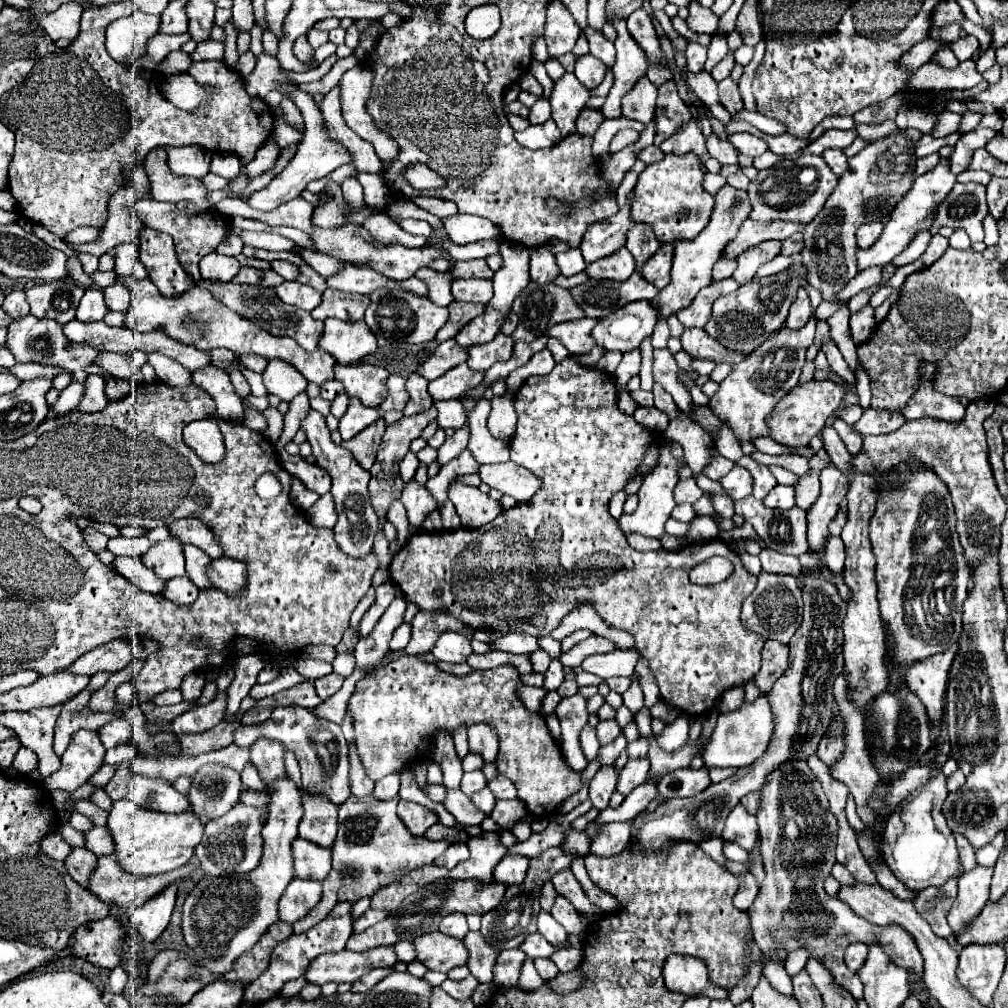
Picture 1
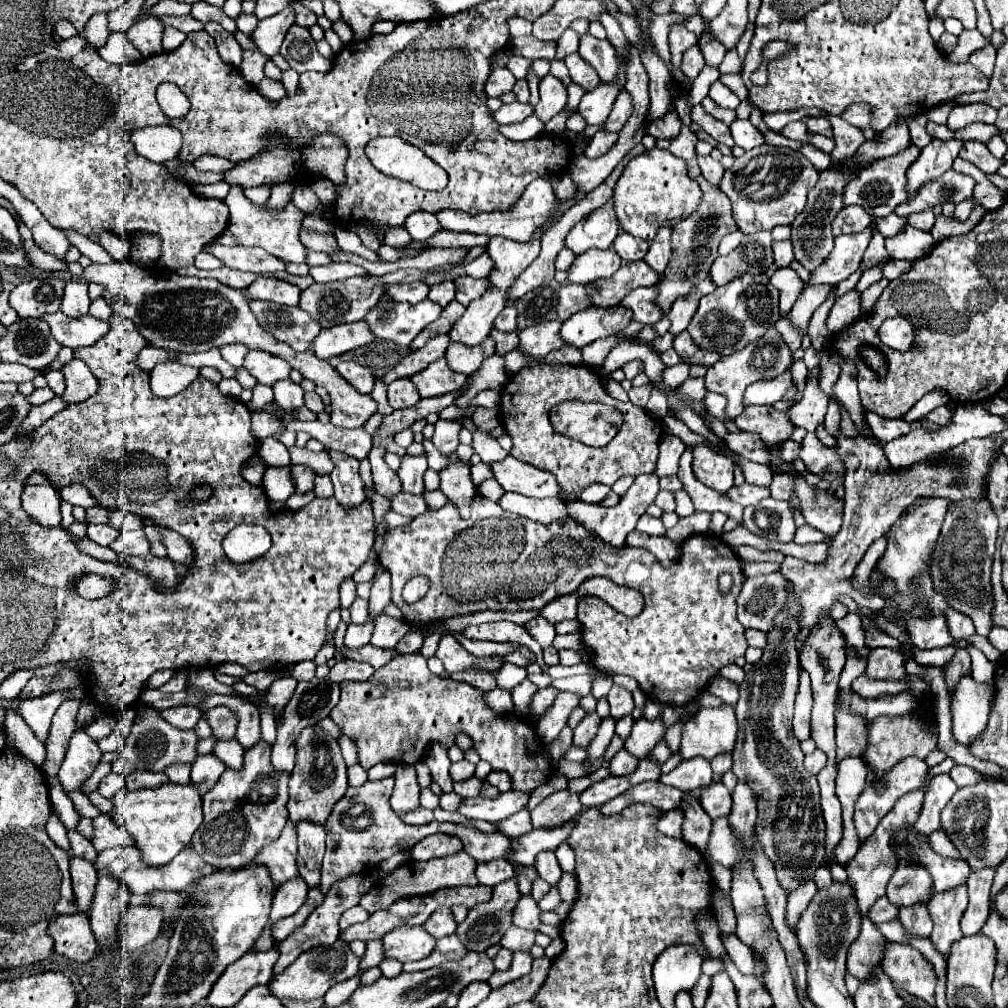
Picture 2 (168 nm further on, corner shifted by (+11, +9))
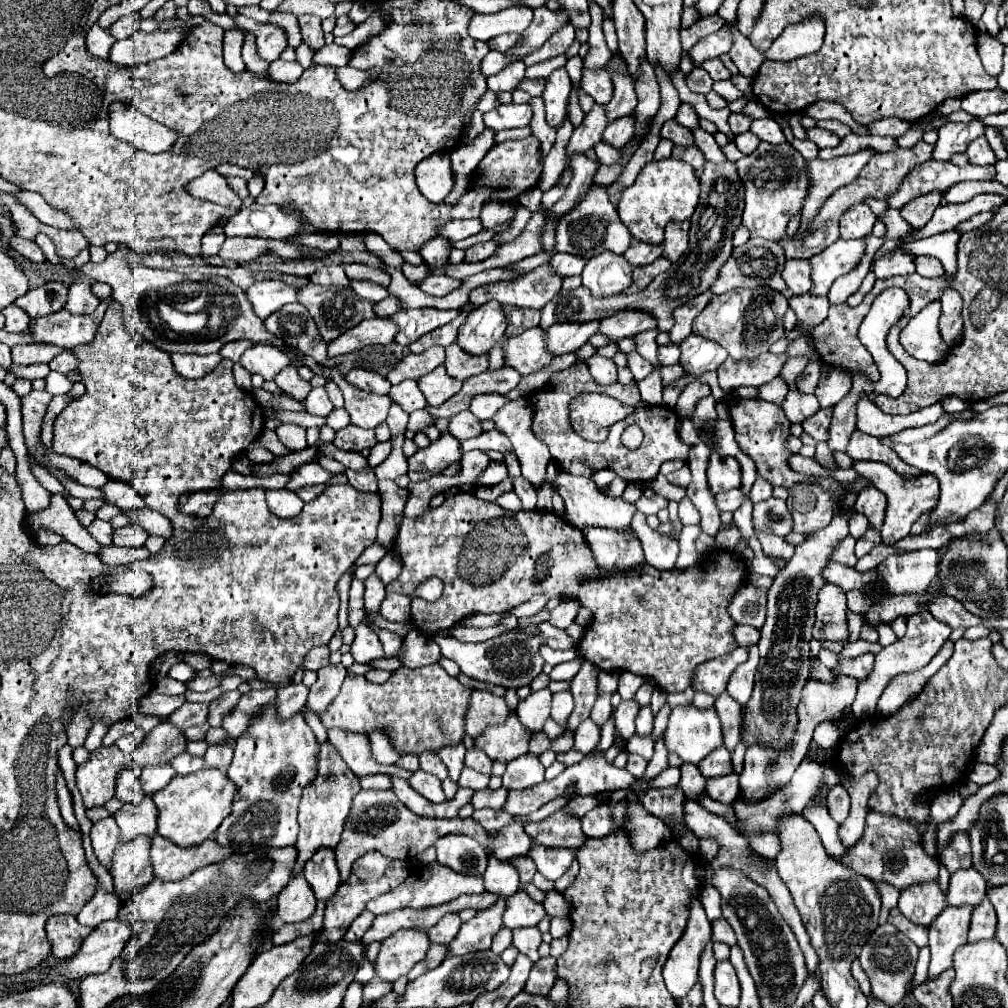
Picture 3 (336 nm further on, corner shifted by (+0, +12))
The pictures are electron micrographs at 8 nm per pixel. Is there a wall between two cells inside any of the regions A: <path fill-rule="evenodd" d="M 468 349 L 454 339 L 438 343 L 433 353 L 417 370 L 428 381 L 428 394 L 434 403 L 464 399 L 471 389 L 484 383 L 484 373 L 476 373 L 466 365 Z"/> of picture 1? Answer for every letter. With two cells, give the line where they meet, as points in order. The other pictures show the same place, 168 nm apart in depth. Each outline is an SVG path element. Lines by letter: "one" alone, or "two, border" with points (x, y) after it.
A: two, border (465, 363), (455, 365), (428, 383)

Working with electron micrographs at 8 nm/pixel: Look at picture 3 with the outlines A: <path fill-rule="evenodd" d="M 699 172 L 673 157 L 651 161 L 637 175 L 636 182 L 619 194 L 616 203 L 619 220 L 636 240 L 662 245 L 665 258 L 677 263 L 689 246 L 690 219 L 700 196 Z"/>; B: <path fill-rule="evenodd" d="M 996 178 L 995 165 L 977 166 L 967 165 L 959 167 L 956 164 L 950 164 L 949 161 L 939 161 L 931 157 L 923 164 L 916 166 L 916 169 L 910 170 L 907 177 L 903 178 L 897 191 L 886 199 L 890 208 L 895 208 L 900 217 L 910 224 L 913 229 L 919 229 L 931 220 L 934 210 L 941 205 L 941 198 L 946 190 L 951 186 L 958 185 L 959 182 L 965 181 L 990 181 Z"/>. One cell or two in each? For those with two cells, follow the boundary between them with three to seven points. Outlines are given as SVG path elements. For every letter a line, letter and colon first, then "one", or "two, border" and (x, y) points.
A: two, border (689, 221), (671, 221), (663, 230), (662, 244)
B: two, border (942, 193), (939, 190), (933, 190), (913, 197), (898, 211)

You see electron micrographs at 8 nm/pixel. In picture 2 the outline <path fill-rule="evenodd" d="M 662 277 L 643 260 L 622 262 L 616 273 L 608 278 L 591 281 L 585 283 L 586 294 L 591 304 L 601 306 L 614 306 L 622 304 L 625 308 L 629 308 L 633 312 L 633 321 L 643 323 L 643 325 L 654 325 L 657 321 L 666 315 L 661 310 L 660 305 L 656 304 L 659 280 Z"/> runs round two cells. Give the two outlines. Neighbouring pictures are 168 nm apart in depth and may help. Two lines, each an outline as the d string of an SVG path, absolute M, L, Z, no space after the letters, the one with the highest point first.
M640 260L622 262L611 277L591 281L583 286L591 304L614 306L621 304L633 289L657 285L661 279L656 271Z
M657 285L642 286L626 295L621 304L633 312L633 321L643 325L654 325L666 315L660 305L656 304L657 294Z

